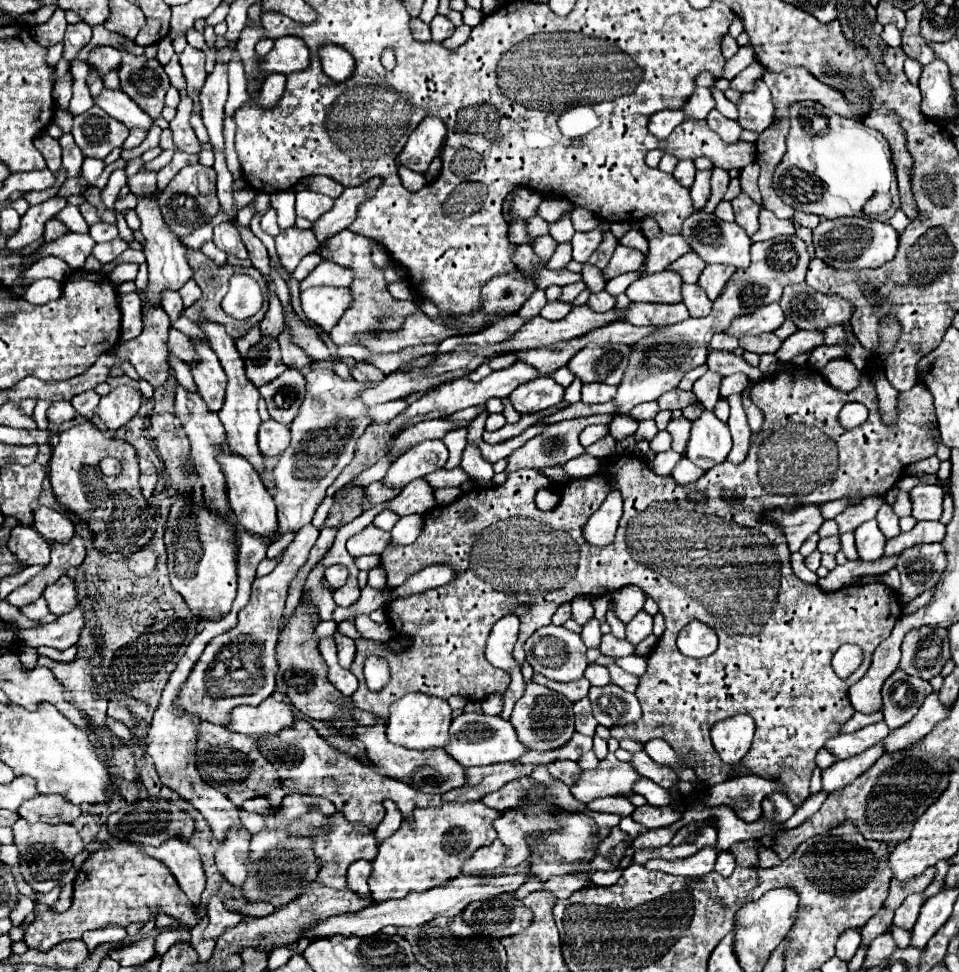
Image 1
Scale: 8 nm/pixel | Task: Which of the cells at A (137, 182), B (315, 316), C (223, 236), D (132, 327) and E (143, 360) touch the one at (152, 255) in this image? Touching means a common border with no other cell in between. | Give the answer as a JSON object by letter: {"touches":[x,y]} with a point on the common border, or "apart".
{"A":{"touches":[146,196]},"B":"apart","C":"apart","D":{"touches":[141,299]},"E":{"touches":[152,306]}}

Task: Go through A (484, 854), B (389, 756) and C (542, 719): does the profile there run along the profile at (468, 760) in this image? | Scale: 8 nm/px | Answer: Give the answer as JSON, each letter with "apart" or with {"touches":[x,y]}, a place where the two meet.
{"A":"apart","B":{"touches":[454,759]},"C":{"touches":[517,735]}}

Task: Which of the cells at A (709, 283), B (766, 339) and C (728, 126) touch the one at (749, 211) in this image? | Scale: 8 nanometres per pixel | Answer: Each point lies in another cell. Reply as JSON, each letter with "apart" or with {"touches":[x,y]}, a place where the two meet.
{"A":"apart","B":"apart","C":"apart"}

